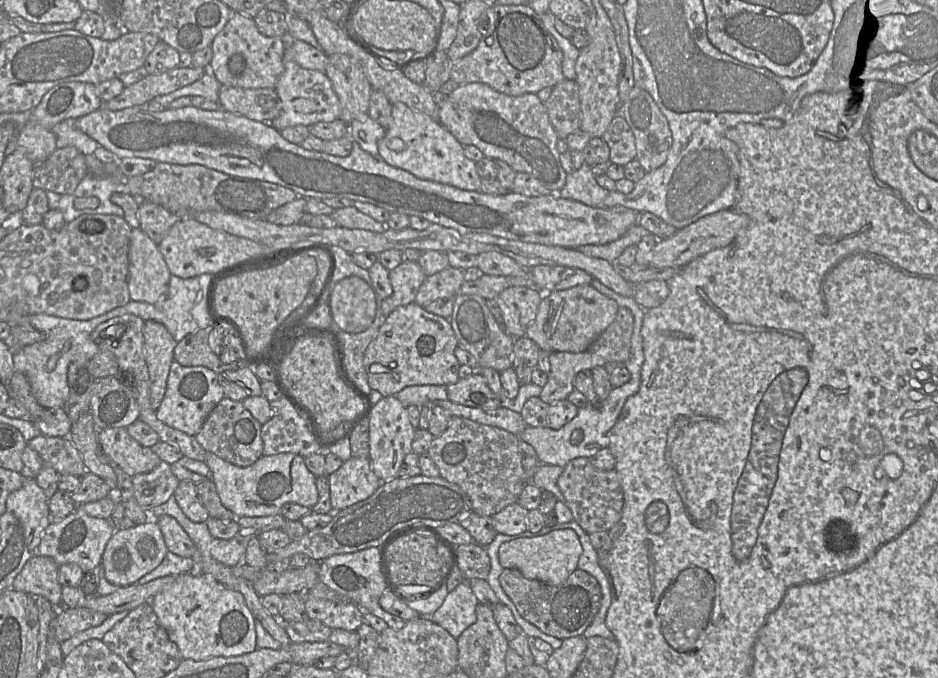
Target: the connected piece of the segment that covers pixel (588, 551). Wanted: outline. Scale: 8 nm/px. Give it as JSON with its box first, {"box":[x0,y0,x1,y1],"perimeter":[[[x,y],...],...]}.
{"box":[537,520,610,604],"perimeter":[[[574,520],[568,523],[556,523],[553,526],[539,530],[537,533],[539,534],[539,536],[542,536],[553,530],[560,530],[560,529],[572,529],[578,535],[582,545],[582,554],[579,558],[577,568],[590,573],[597,579],[602,591],[601,603],[604,604],[605,602],[604,589],[608,589],[610,593],[610,587],[608,580],[599,564],[598,552],[593,547],[589,534]]]}

